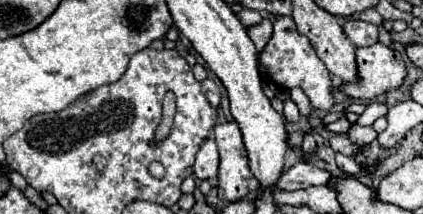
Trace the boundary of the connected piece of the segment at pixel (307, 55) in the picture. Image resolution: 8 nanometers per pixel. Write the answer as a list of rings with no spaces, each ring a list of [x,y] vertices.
[[[282,16],[274,22],[274,34],[272,34],[270,42],[266,44],[264,52],[260,54],[260,62],[262,62],[262,74],[270,76],[280,88],[300,86],[306,92],[306,96],[310,98],[314,108],[324,110],[324,112],[328,112],[332,108],[334,98],[330,94],[330,88],[332,88],[330,74],[324,68],[324,64],[320,62],[320,58],[316,56],[316,52],[312,50],[308,38],[298,34],[296,24],[290,16]]]

